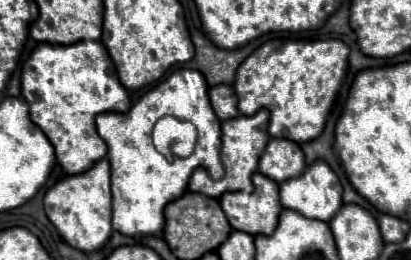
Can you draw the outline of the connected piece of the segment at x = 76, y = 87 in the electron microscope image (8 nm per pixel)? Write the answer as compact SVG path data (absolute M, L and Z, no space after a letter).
M80 41L74 45L50 45L40 43L30 59L22 67L22 97L30 105L30 119L36 123L44 135L52 141L56 149L56 159L68 175L88 171L96 161L106 157L106 145L96 133L96 115L100 113L126 113L130 109L130 97L116 77L116 69L108 51L100 41Z

